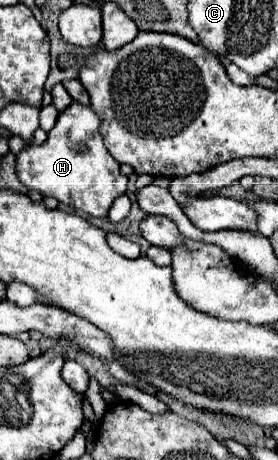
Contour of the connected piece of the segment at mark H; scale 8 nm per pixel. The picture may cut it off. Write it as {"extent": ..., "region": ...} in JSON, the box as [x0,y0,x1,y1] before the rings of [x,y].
{"extent":[16,104,128,218],"region":[[[70,104],[66,110],[62,110],[58,114],[56,126],[48,132],[48,138],[46,138],[44,144],[40,144],[40,146],[26,146],[16,156],[16,174],[18,174],[20,182],[26,188],[38,190],[44,196],[54,196],[58,202],[68,204],[68,206],[76,208],[78,212],[106,218],[112,202],[126,192],[128,178],[120,172],[120,164],[106,150],[106,146],[102,142],[102,136],[98,132],[98,124],[100,124],[100,120],[98,120],[96,112],[92,112],[90,106]]]}

